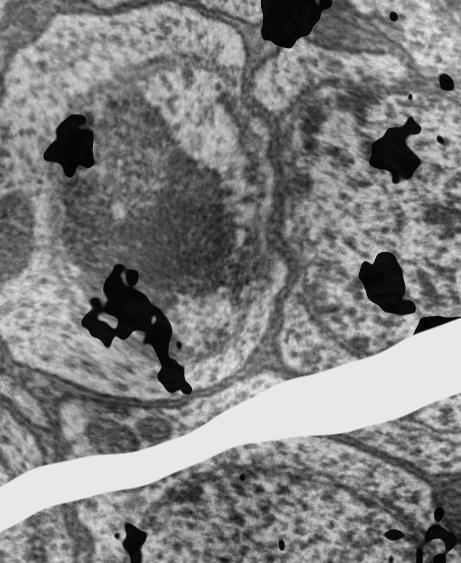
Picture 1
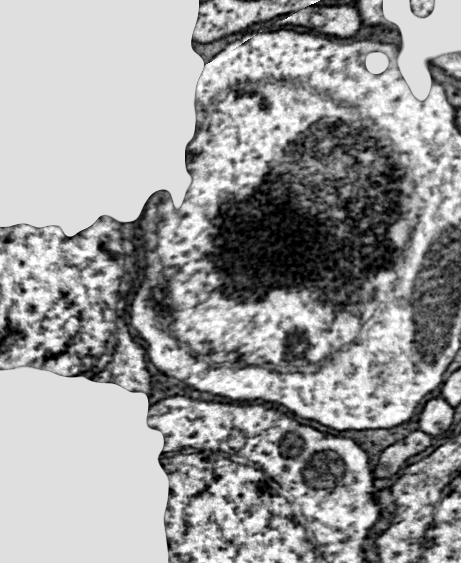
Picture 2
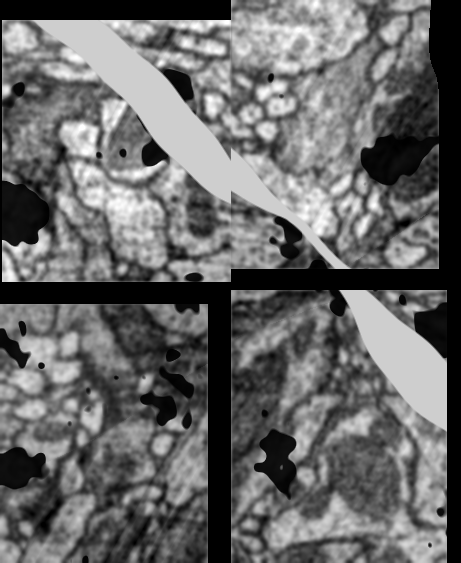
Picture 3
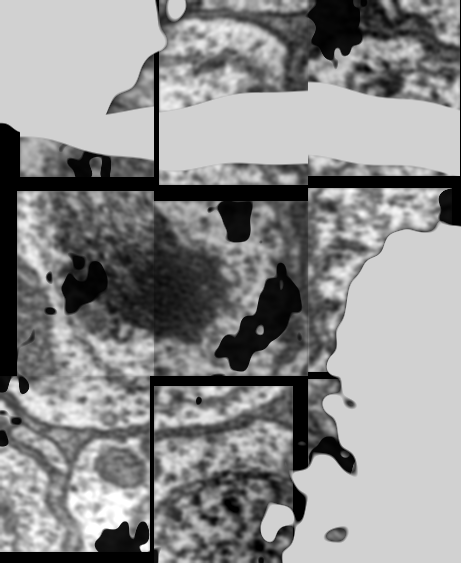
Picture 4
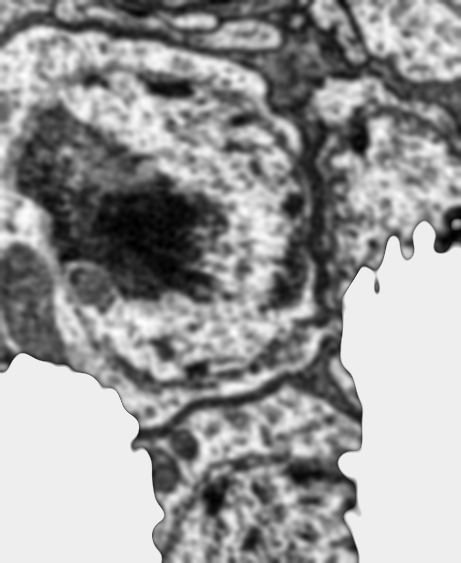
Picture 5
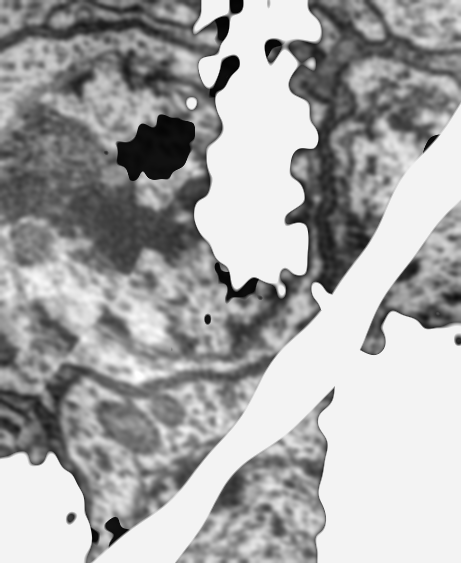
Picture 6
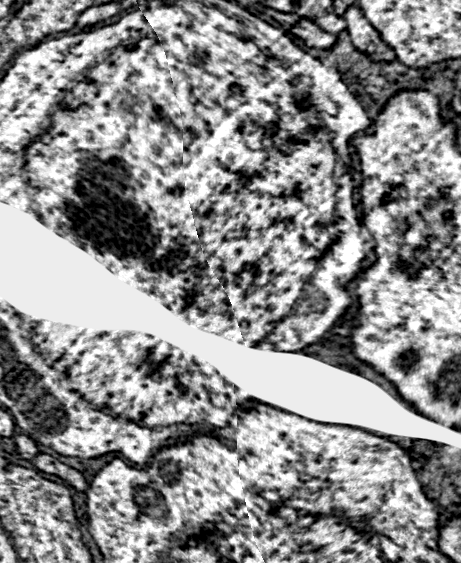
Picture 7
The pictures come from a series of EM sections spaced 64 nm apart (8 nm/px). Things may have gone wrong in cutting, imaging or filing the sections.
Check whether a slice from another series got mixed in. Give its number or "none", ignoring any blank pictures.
3

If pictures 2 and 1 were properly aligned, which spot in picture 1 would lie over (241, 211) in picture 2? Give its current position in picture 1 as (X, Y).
(199, 196)

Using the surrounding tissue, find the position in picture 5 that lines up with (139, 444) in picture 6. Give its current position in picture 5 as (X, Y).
(170, 485)

